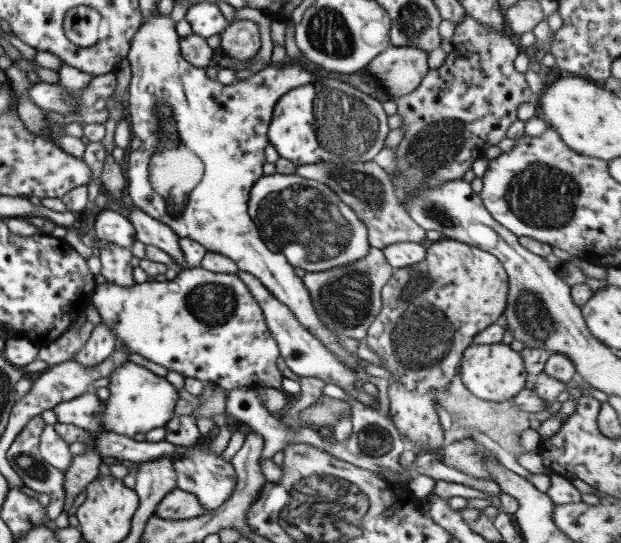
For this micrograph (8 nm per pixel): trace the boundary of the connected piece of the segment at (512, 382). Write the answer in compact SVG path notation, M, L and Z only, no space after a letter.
M501 343L471 345L462 354L457 375L461 378L463 386L474 397L494 403L502 403L515 397L517 393L525 389L528 376L520 353L513 350L509 345L501 345Z

